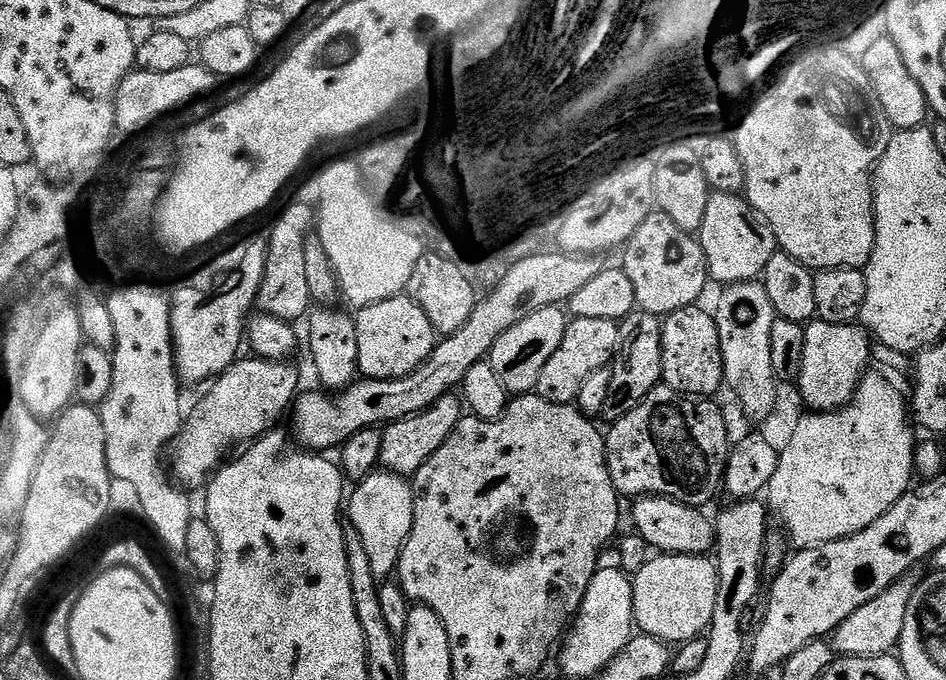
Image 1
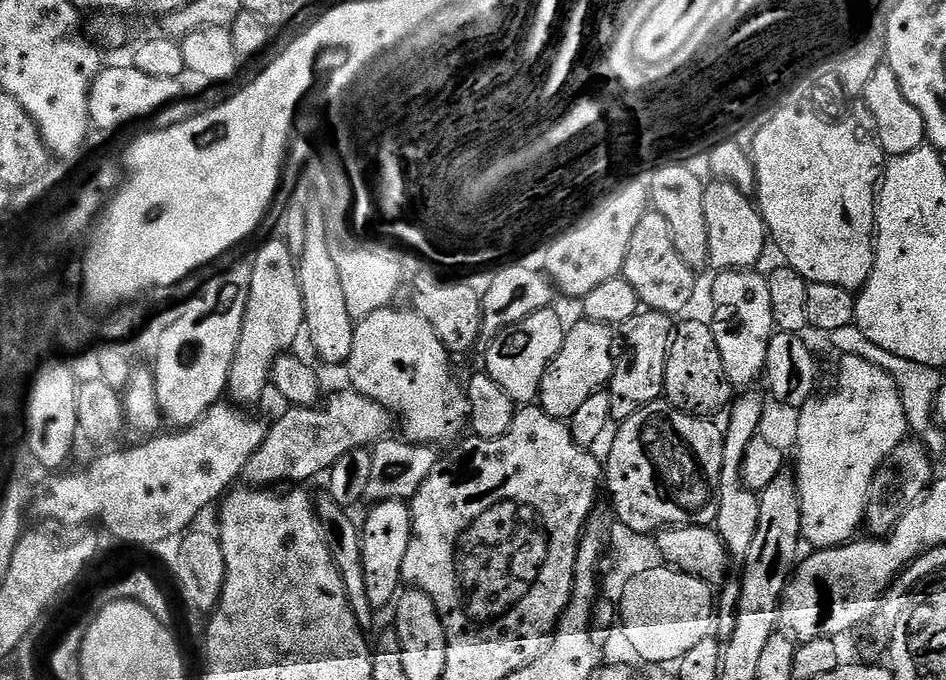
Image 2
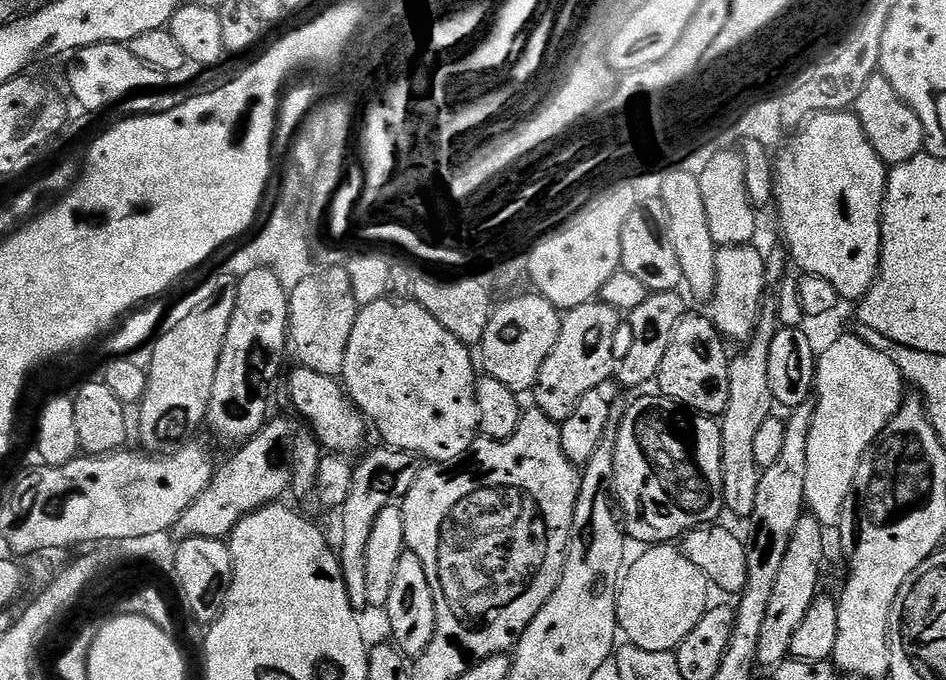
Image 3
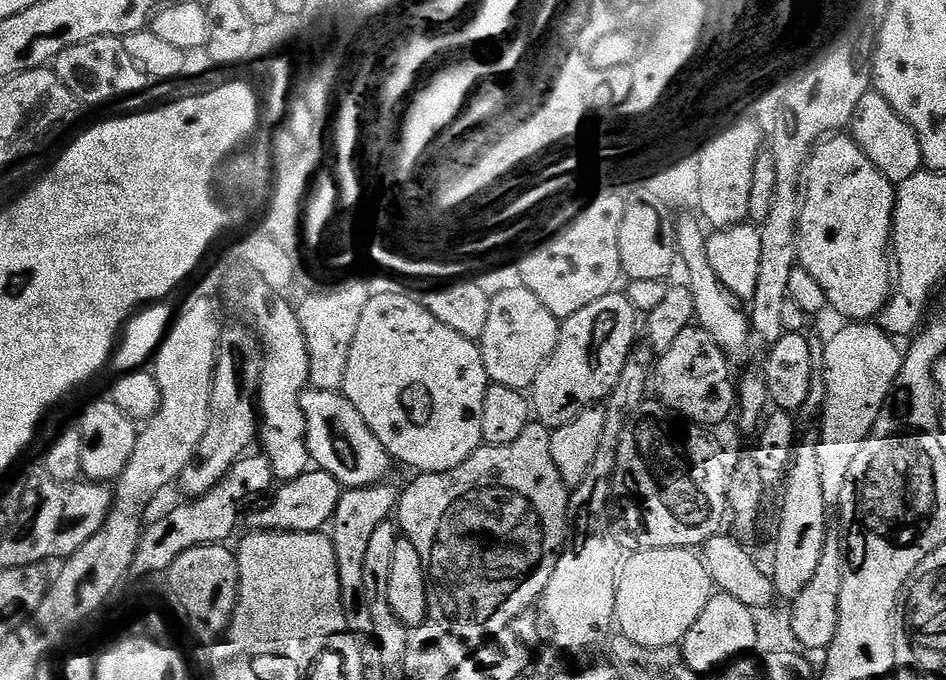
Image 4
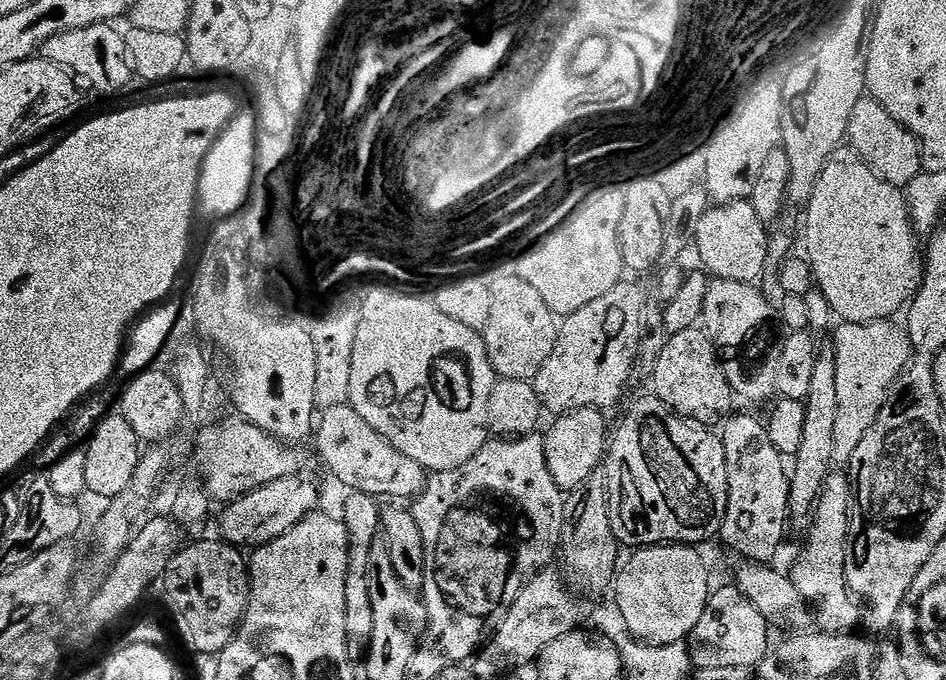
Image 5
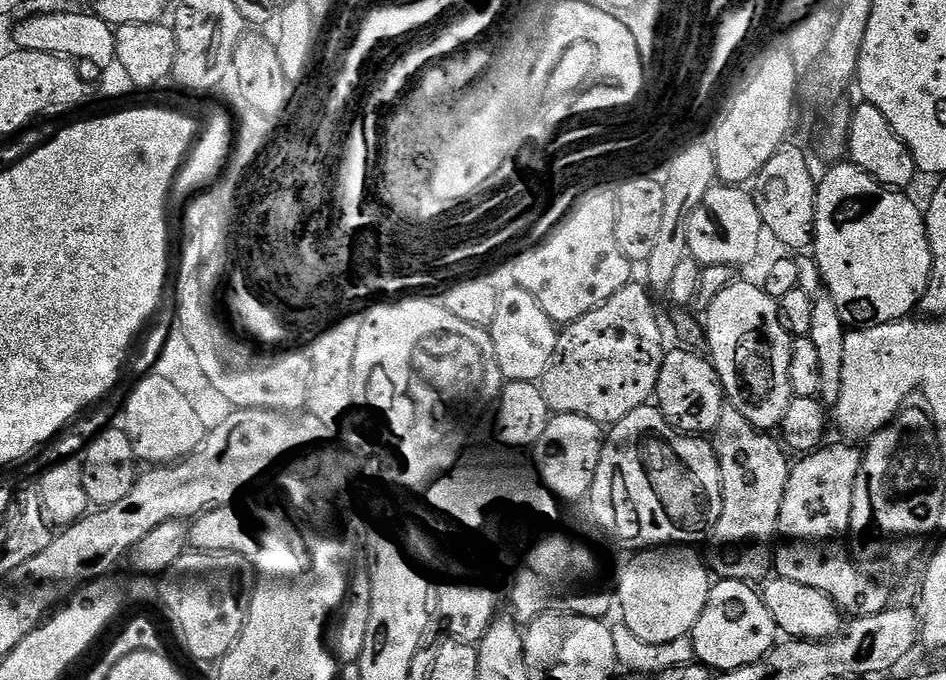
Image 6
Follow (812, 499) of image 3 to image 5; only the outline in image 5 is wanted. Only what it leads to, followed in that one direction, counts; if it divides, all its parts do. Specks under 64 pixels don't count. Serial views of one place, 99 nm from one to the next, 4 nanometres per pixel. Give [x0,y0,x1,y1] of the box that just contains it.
[834,320,912,462]

